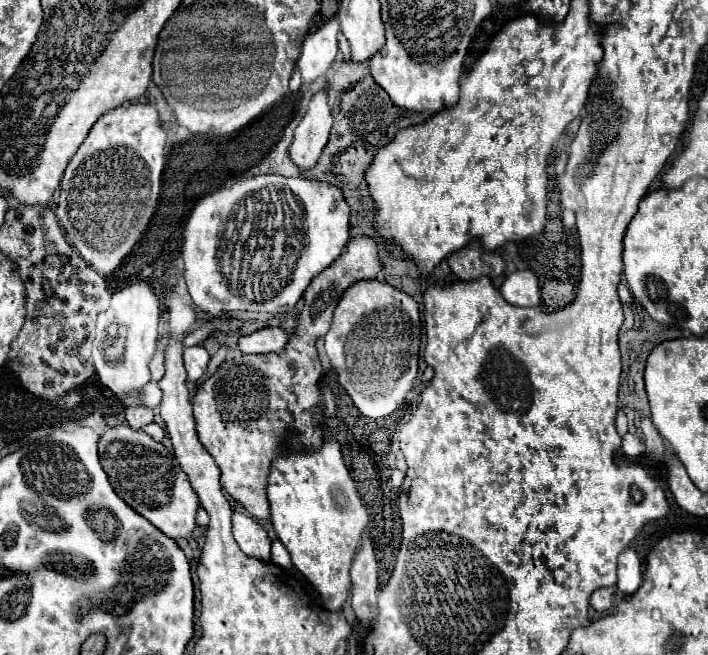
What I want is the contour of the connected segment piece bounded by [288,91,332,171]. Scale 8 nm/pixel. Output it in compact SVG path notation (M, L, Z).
M320 91L312 97L310 111L302 119L302 123L296 127L294 141L288 149L292 163L300 171L312 169L318 163L320 153L322 153L324 145L328 143L330 127L332 127L330 107L326 101L326 93Z

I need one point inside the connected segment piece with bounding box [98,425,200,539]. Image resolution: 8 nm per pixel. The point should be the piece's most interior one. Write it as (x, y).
(142, 472)

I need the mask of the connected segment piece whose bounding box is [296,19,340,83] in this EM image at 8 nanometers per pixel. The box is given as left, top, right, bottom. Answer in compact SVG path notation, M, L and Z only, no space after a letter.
M330 19L322 29L308 35L302 43L302 53L298 59L298 69L302 73L302 81L310 83L316 77L324 75L326 69L332 65L338 53L338 19Z

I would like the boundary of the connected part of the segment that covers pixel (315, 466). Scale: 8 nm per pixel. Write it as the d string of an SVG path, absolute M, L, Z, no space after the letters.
M324 443L316 453L286 453L274 459L268 477L270 519L278 539L288 549L294 567L310 583L326 611L342 611L350 591L350 565L360 547L360 535L368 523L366 507L356 491L356 485L342 461L338 443Z

